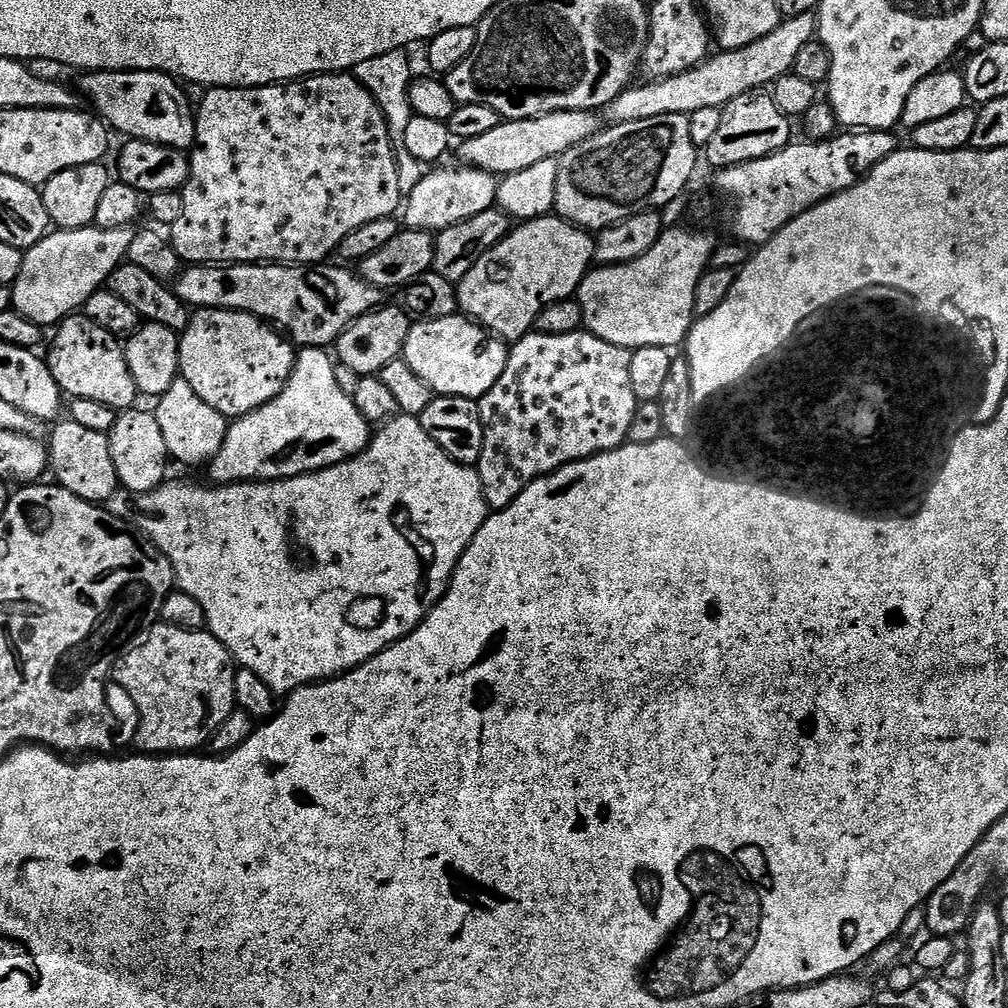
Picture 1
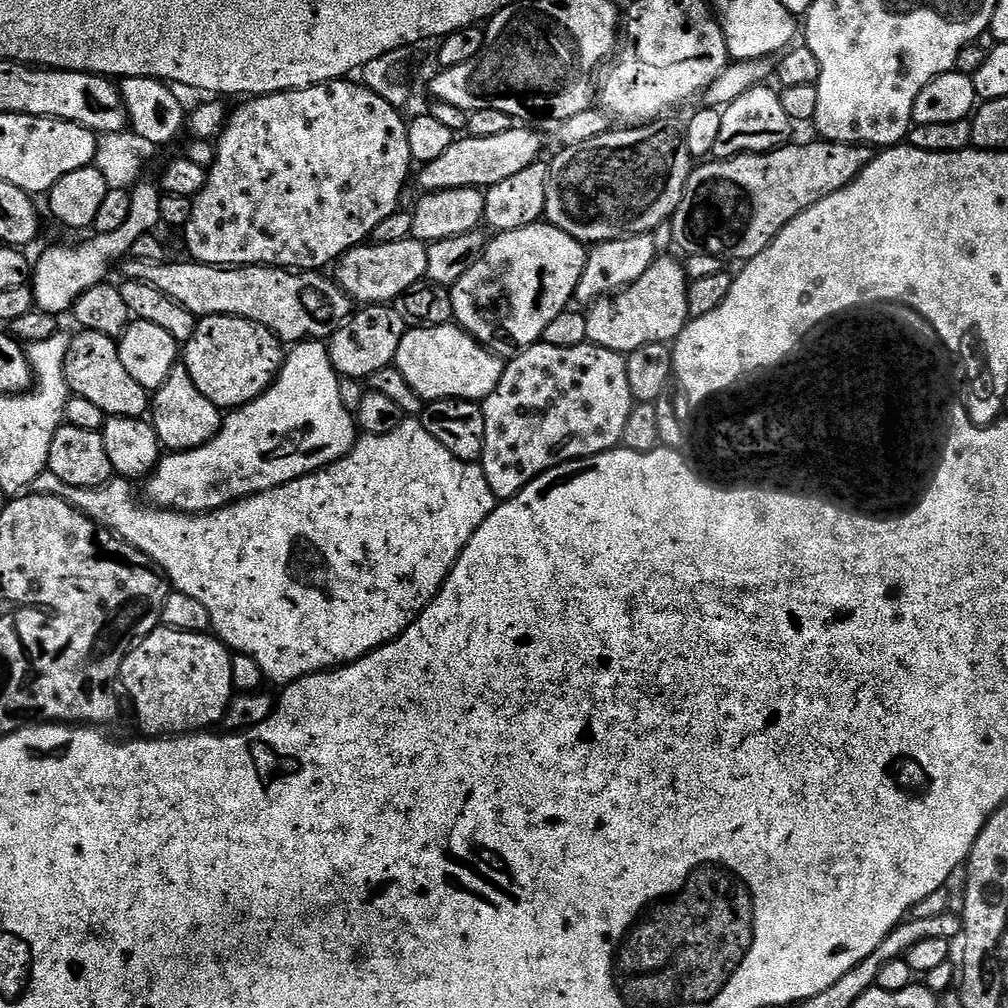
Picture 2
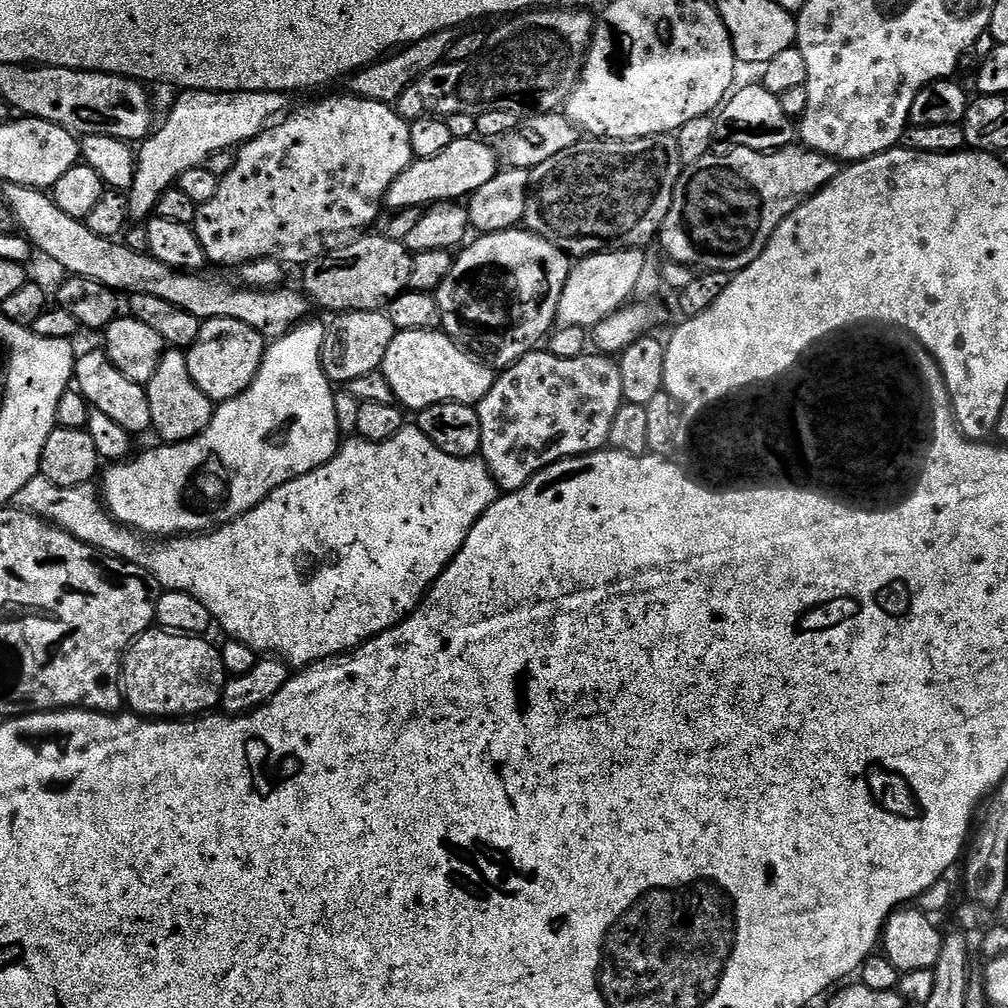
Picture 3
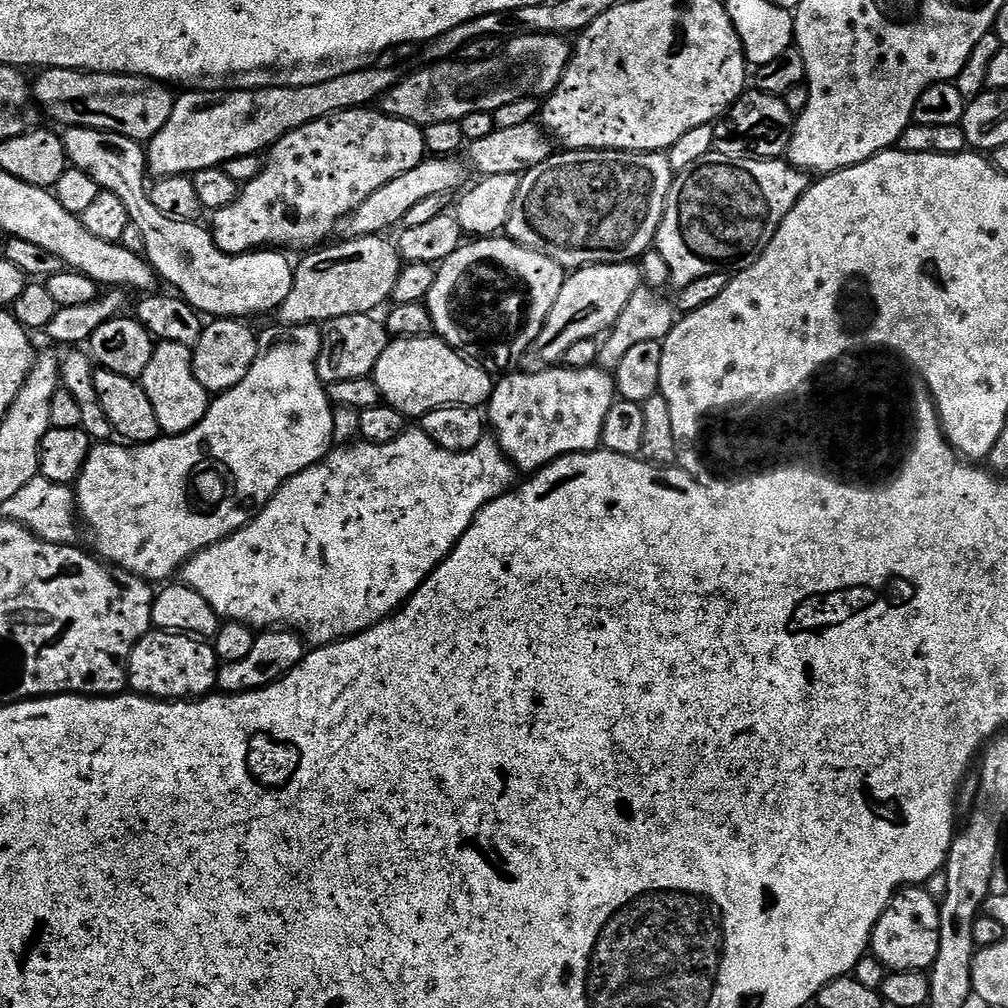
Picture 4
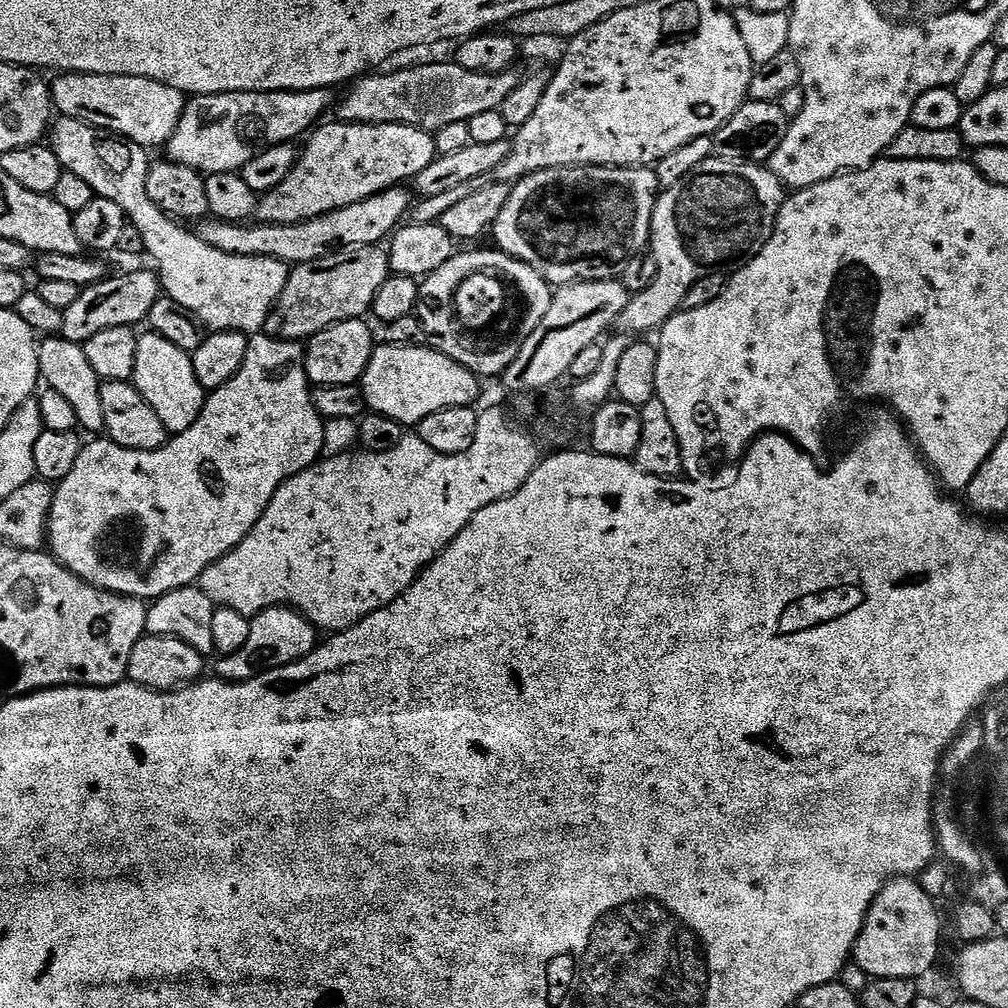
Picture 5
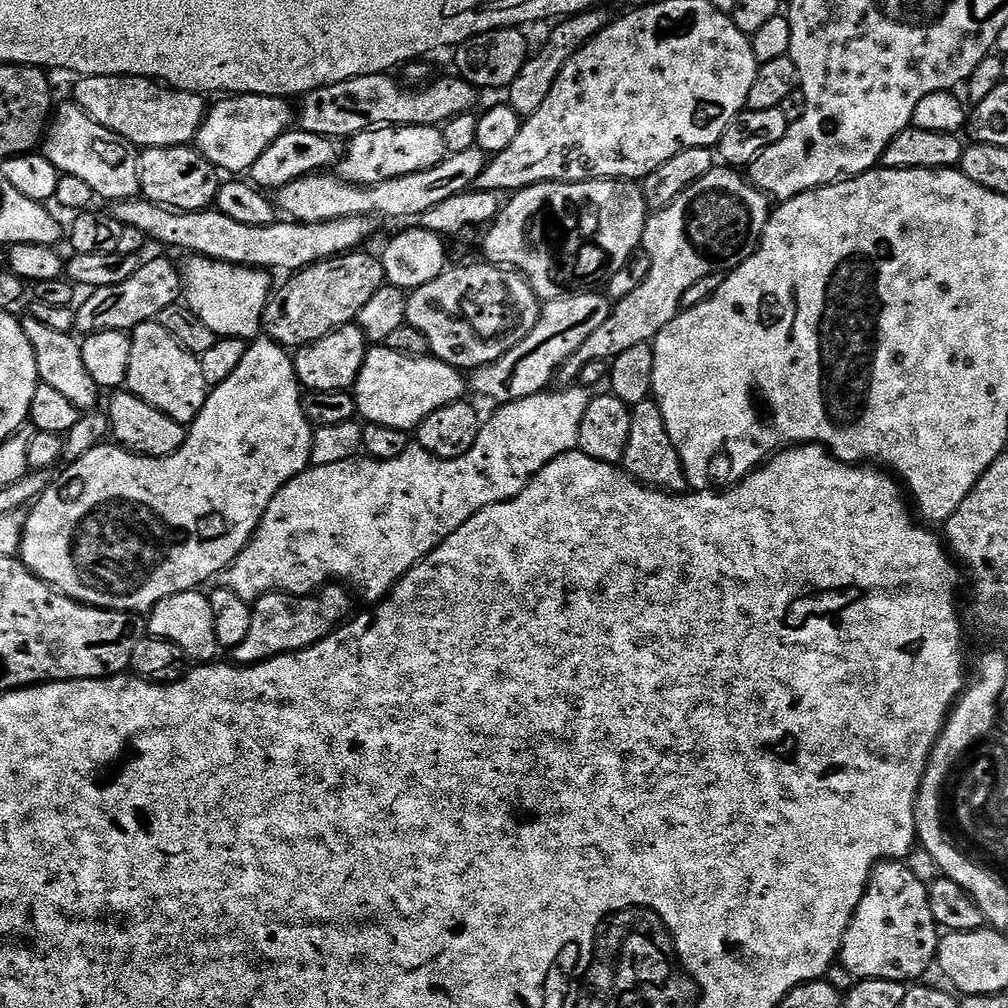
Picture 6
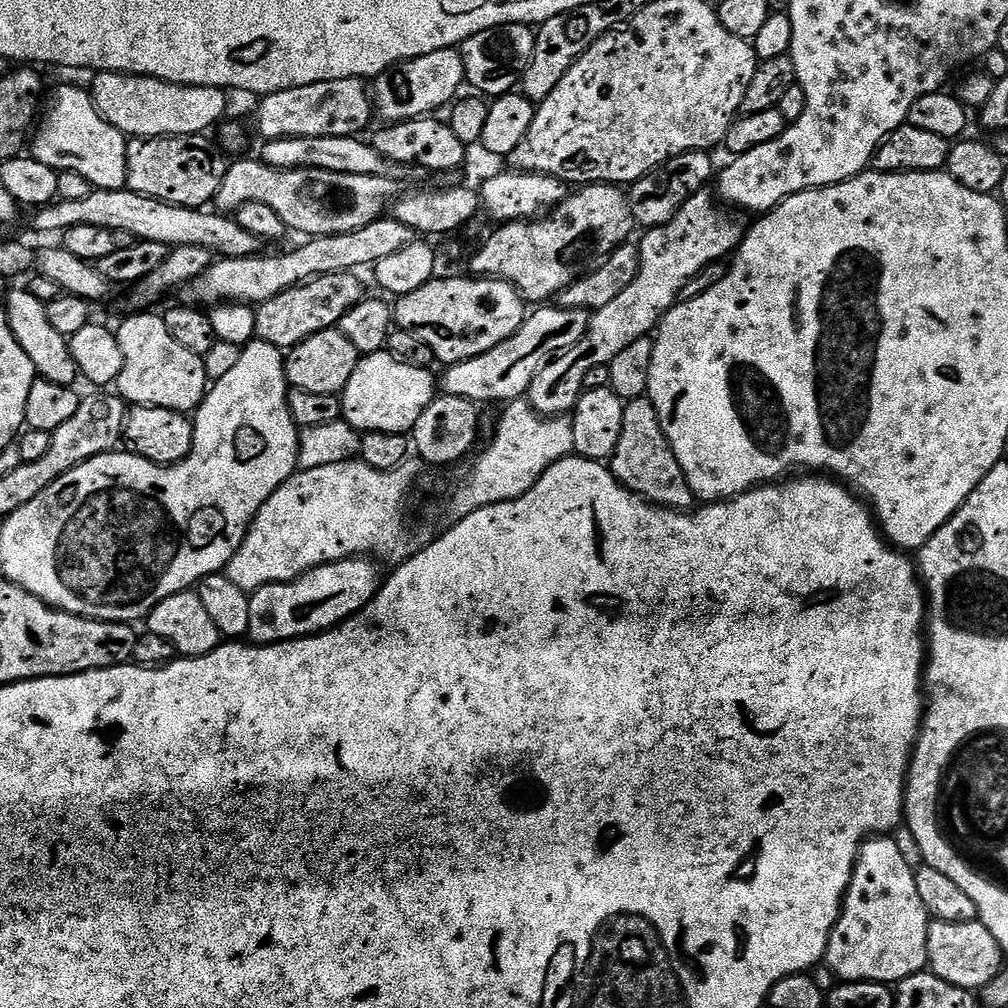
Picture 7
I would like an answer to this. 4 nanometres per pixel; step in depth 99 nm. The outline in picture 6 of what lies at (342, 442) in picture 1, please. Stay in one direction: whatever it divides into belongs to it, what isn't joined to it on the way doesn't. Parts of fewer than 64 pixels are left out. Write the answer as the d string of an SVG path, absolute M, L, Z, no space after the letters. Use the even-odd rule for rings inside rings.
M257 338L248 344L242 362L238 362L238 370L226 378L226 382L215 385L209 391L208 400L202 406L198 418L187 429L184 445L169 456L141 456L120 447L115 442L99 444L94 450L82 454L82 458L71 461L61 476L53 479L51 486L31 505L24 522L24 533L20 543L19 559L34 575L42 578L64 596L77 600L79 604L89 604L92 608L105 608L115 612L147 613L162 598L170 598L174 594L182 594L199 589L200 584L207 582L211 576L219 577L224 569L232 565L238 554L251 540L260 519L266 514L274 494L286 482L294 479L299 472L307 472L312 464L312 433L314 429L308 423L304 413L304 402L300 379L296 376L296 365L289 349L274 340Z

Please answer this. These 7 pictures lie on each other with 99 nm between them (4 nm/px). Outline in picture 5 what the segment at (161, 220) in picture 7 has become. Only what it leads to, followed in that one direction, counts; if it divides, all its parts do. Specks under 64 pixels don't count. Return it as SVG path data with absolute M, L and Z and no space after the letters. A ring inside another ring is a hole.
M404 186L387 188L385 192L374 194L362 202L354 202L350 206L327 212L324 216L313 220L303 220L300 224L261 224L259 222L229 224L226 220L205 218L199 221L198 234L202 242L226 254L274 258L289 266L305 264L322 258L333 250L371 248L387 241L396 229L405 223L413 207L413 193L411 191L408 193L406 189L407 187Z

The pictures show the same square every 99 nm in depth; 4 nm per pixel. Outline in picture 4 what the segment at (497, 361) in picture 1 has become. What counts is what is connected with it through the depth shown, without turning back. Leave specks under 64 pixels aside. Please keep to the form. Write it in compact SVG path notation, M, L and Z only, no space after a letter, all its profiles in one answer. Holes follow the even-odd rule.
M435 335L417 340L392 340L382 358L378 358L374 379L381 401L406 418L419 418L430 410L450 406L480 408L487 405L494 387L493 373L465 360Z

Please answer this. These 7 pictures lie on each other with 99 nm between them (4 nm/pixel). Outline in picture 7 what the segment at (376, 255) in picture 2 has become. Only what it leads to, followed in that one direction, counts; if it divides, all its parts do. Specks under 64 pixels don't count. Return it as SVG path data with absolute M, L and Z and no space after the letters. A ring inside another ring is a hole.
M350 272L316 276L305 284L270 298L255 309L256 336L270 342L275 348L287 350L322 330L337 327L342 317L365 299L366 292L358 277Z

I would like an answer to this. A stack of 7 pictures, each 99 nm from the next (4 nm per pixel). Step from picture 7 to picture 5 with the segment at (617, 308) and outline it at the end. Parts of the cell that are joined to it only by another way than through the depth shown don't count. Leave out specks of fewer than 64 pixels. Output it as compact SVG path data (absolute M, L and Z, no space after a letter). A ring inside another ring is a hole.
M713 155L711 160L702 162L698 166L694 166L694 170L690 170L690 174L686 174L686 178L682 178L682 182L678 182L674 186L663 189L661 191L656 205L654 206L654 218L652 219L652 239L650 241L650 255L658 262L658 274L654 278L654 282L650 282L650 286L646 286L646 290L635 293L629 299L628 305L622 310L618 321L618 328L624 332L640 332L636 334L648 334L644 332L655 333L664 327L664 324L677 312L681 311L680 303L682 298L686 298L686 290L690 290L690 286L694 286L694 282L698 282L698 278L706 278L715 272L731 274L737 268L743 268L748 264L759 252L766 246L766 242L772 236L772 231L776 229L776 219L780 213L786 199L786 189L781 184L780 179L772 172L771 168L764 164L754 164L747 160L728 160L724 156Z

